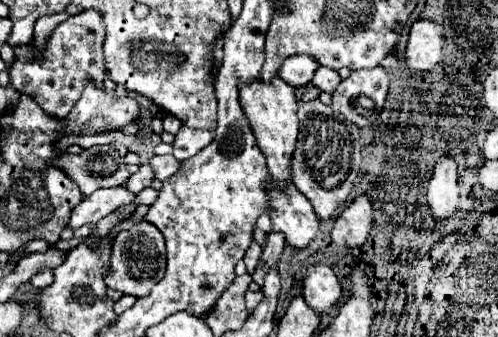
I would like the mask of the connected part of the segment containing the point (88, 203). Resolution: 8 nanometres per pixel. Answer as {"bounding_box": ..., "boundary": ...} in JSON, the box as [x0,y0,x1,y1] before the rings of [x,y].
{"bounding_box":[68,186,136,228],"boundary":[[[126,186],[96,190],[90,196],[84,196],[80,206],[76,206],[68,226],[70,228],[80,228],[84,224],[96,224],[104,216],[112,214],[116,208],[132,204],[134,198],[136,198],[136,194],[130,192]]]}

